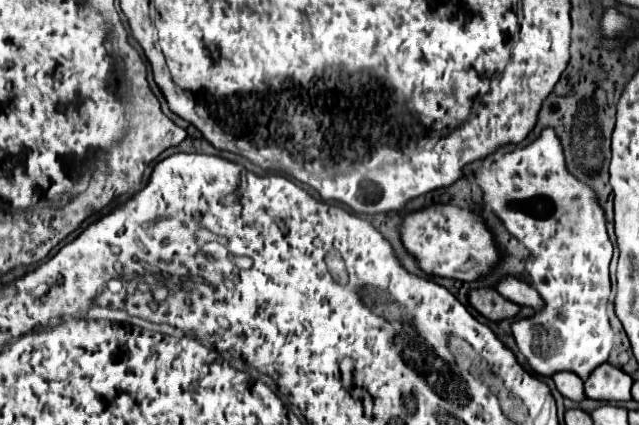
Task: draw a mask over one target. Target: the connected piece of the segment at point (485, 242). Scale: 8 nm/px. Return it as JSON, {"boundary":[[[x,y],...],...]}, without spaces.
{"boundary":[[[433,205],[407,215],[401,225],[401,239],[407,251],[417,257],[419,267],[429,275],[475,281],[477,277],[489,273],[499,259],[495,241],[483,221],[477,215],[453,205]]]}

